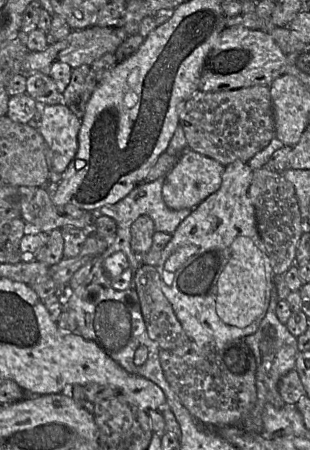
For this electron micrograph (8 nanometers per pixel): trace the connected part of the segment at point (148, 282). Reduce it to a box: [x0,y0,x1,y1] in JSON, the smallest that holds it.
[135,264,191,349]

